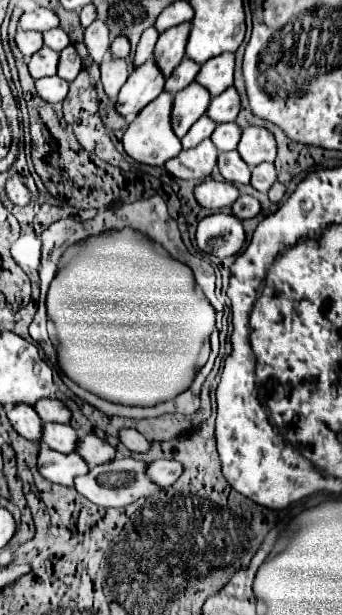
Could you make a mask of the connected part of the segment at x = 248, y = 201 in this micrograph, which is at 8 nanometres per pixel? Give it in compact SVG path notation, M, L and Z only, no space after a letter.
M241 195L241 197L233 203L233 207L231 207L231 213L233 213L237 219L241 219L241 221L255 217L259 211L261 211L261 205L259 205L259 201L257 201L255 197L251 197L251 195Z

